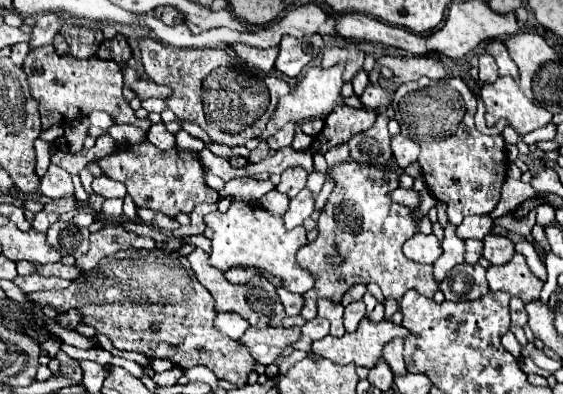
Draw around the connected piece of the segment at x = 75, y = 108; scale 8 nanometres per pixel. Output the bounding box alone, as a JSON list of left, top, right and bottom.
[24,46,146,130]

